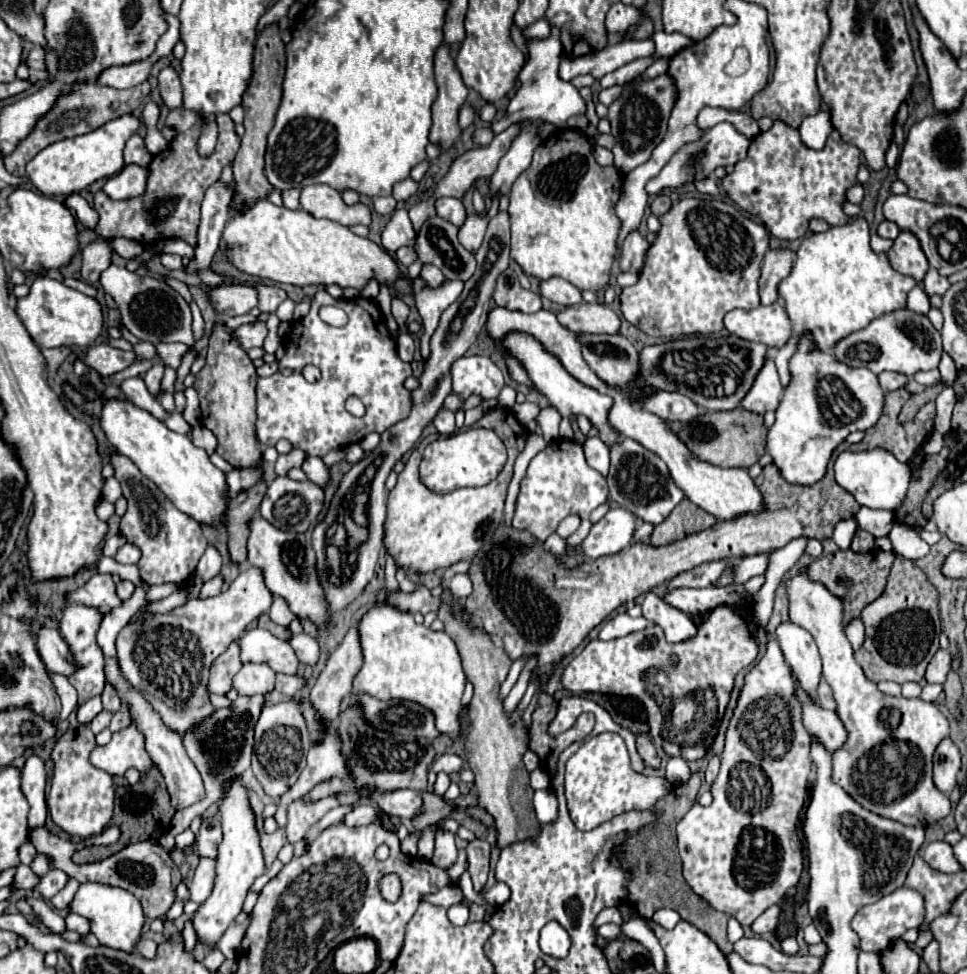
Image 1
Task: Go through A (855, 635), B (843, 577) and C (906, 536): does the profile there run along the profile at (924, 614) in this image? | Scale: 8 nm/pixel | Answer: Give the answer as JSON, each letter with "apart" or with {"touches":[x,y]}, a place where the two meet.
{"A":{"touches":[864,634]},"B":{"touches":[882,591]},"C":{"touches":[905,557]}}

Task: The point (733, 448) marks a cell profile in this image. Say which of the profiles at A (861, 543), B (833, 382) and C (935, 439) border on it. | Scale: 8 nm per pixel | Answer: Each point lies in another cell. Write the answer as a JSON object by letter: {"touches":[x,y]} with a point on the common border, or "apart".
{"A":"apart","B":{"touches":[765,441]},"C":"apart"}

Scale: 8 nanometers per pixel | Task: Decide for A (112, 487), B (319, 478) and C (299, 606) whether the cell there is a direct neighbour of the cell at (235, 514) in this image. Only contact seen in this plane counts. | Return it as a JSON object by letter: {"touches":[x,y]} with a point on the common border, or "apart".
{"A":"apart","B":"apart","C":{"touches":[248,537]}}

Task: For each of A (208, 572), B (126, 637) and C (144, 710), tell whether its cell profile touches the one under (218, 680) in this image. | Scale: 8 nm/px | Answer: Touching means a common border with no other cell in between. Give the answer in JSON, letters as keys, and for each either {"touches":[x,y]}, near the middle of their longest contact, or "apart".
{"A":"apart","B":{"touches":[213,662]},"C":"apart"}

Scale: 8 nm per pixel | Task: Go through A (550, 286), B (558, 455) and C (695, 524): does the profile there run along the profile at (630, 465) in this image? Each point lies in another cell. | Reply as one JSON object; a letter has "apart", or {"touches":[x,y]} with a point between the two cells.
{"A":"apart","B":{"touches":[607,488]},"C":{"touches":[669,512]}}

